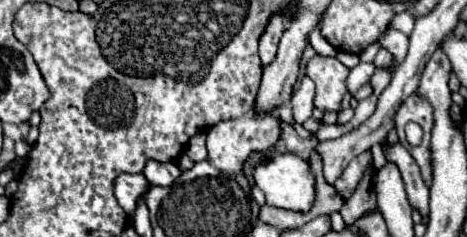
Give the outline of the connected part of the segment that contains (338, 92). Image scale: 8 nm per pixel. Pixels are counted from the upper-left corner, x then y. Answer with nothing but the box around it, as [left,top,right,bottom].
[306,55,350,111]

